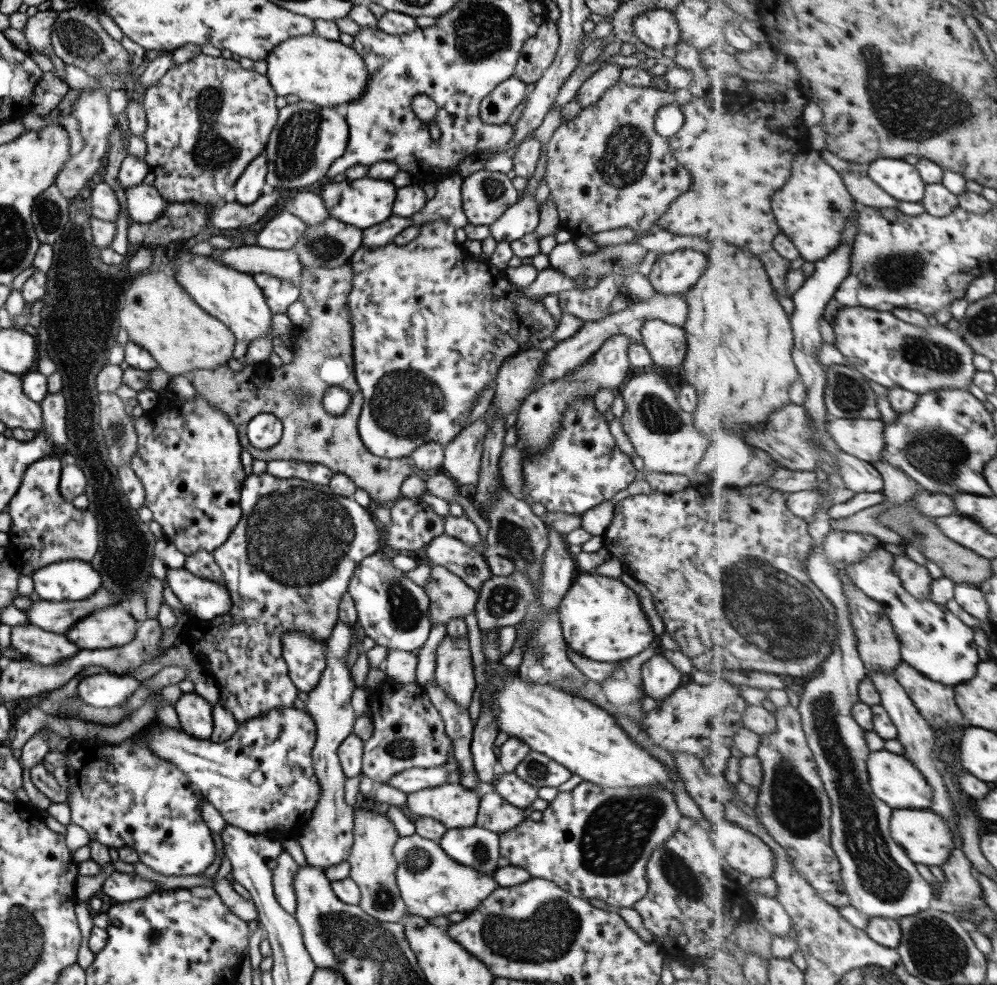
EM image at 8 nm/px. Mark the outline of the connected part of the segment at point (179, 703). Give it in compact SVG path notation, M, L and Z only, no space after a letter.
M182 692L173 705L180 729L197 740L207 740L212 733L211 707L195 692Z

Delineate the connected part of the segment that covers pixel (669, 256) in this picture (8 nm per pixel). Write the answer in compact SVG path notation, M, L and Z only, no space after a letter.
M701 245L692 249L677 249L669 253L659 253L651 266L651 272L646 278L652 290L657 294L683 294L703 275L708 261L705 249Z

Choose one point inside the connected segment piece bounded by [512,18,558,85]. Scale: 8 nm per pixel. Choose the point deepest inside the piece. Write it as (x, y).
(536, 55)

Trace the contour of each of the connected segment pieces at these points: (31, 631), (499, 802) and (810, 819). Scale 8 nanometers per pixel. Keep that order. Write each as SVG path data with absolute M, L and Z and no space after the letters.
M29 624L10 628L10 646L19 654L25 654L33 663L51 665L79 651L73 642L65 640L64 634L55 634Z
M493 791L479 797L474 826L499 834L527 820L527 815L528 810L508 804Z
M779 707L777 733L764 734L756 755L763 767L763 785L755 812L774 839L788 850L795 869L833 906L846 907L852 899L846 890L840 857L832 847L832 802L809 747L799 707Z

